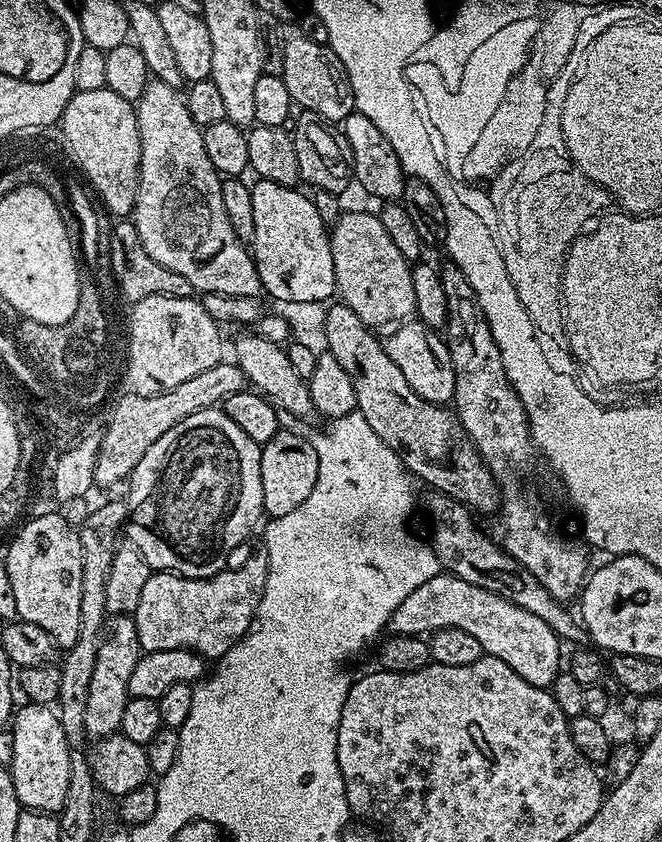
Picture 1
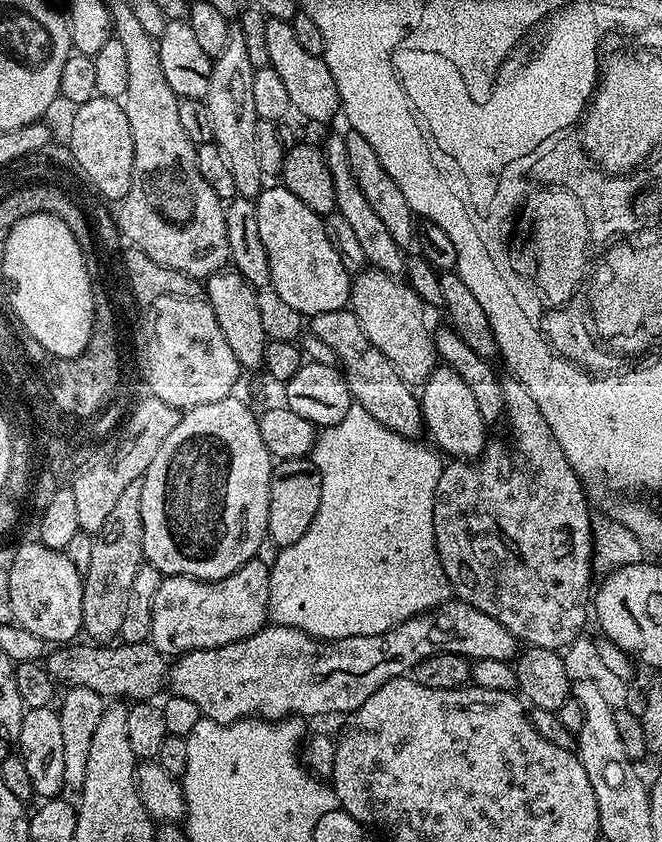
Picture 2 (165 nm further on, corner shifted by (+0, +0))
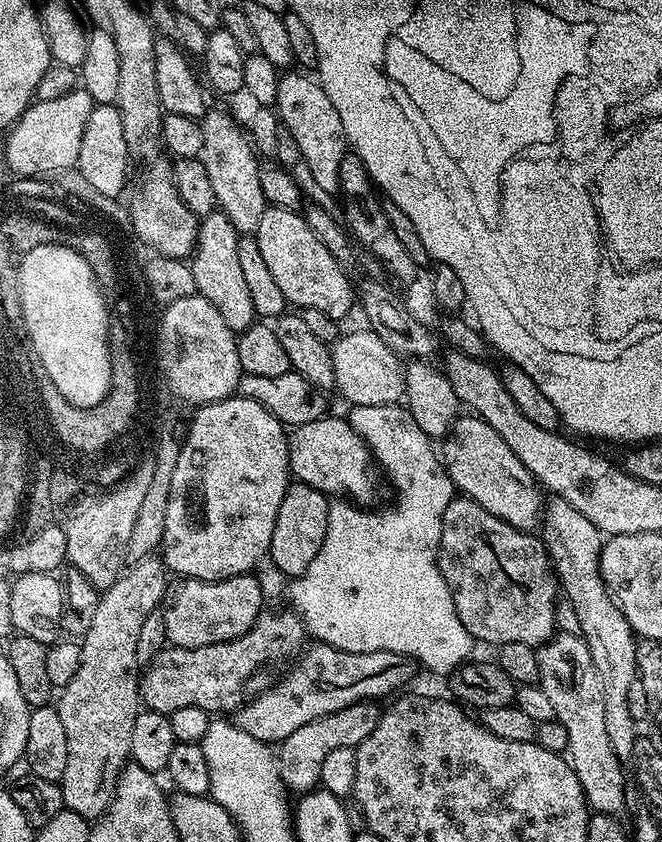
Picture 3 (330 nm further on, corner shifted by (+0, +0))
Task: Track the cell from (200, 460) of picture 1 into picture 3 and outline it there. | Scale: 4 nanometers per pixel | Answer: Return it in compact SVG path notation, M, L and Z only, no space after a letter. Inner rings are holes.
M233 394L226 400L213 404L201 404L195 409L196 417L187 425L187 432L180 445L178 463L174 466L174 474L170 478L170 503L166 506L166 526L164 527L164 543L162 559L169 573L189 580L225 580L231 576L243 576L253 571L252 567L268 556L268 547L274 538L274 518L278 518L278 506L282 506L282 498L290 483L288 470L288 432L270 410L266 410L258 402L250 398Z

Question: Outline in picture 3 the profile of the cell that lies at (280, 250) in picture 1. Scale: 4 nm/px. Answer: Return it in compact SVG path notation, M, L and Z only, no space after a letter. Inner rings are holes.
M265 207L262 222L258 222L254 235L270 274L274 282L278 282L289 305L300 310L320 310L334 321L343 321L343 316L352 308L352 302L354 306L354 284L352 288L344 273L347 272L345 265L339 264L330 250L318 242L318 234L310 230L300 212Z

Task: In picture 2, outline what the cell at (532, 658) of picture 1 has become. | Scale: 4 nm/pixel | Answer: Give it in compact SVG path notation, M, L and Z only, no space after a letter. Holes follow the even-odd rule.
M457 599L373 636L318 640L297 628L269 623L245 640L175 657L166 688L171 695L194 702L203 719L219 724L249 718L275 722L291 716L351 714L378 686L408 676L418 662L436 652L466 656L472 662L486 658L511 661L517 655L518 641L500 622Z

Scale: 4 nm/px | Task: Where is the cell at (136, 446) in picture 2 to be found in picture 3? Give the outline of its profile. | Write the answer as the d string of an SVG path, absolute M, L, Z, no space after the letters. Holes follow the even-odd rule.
M150 467L140 469L128 485L117 489L117 493L100 496L99 499L84 500L72 516L66 543L67 563L80 570L97 590L109 588L121 575L120 555L125 555L130 534L134 534L138 509L142 507L152 479L154 474Z

